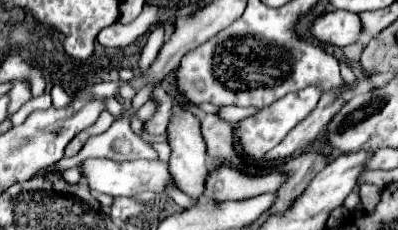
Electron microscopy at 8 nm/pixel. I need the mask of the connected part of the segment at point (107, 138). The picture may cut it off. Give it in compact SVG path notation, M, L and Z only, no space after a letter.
M107 98L105 106L107 106L107 110L111 114L117 116L117 122L107 132L89 138L87 144L83 146L83 150L77 156L61 158L53 166L37 170L35 176L47 174L47 172L55 172L55 168L57 170L65 170L65 168L79 166L79 162L83 162L83 158L115 158L115 160L137 160L137 158L145 158L145 160L157 160L157 152L153 150L153 146L149 146L147 142L143 142L131 130L129 122L125 118L121 118L123 106L117 102L117 98Z

